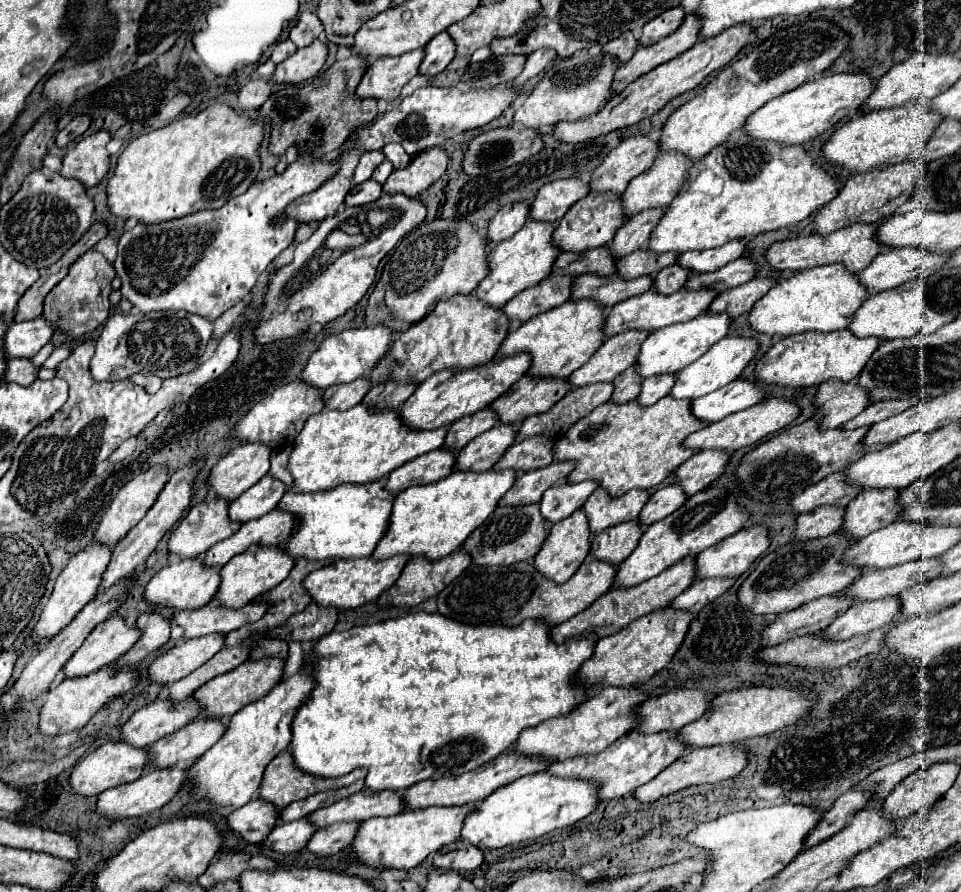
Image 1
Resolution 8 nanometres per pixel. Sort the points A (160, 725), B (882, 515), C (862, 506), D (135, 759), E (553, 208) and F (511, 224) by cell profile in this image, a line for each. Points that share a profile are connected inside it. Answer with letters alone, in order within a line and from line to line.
A
B C
D
E
F

